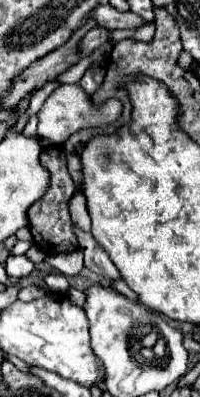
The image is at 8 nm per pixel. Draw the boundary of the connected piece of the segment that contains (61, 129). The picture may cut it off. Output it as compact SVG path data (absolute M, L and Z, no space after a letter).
M61 85L47 97L41 111L37 113L37 117L39 117L39 129L37 131L39 131L41 139L49 139L53 143L63 143L63 141L67 141L67 137L71 133L85 129L85 127L99 127L105 123L113 123L119 115L121 115L121 103L117 99L107 101L103 107L95 107L87 99L81 85Z

